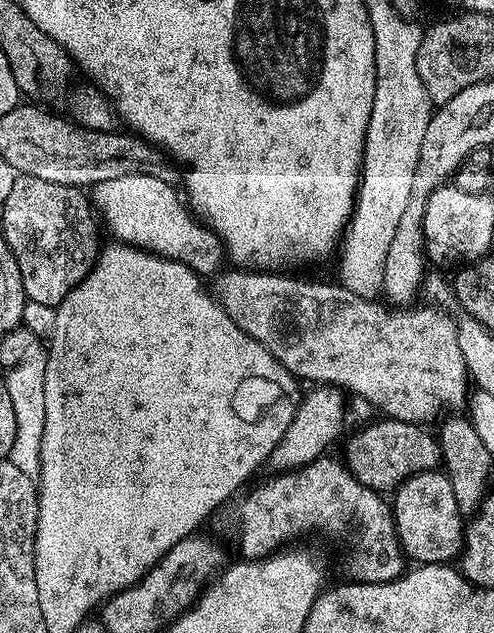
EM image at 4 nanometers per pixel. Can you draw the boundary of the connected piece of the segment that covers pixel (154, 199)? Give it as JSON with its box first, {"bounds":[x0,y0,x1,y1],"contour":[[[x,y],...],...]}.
{"bounds":[89,174,225,278],"contour":[[[129,174],[126,178],[109,178],[109,182],[91,185],[89,199],[94,211],[107,219],[107,228],[118,243],[179,260],[203,278],[214,277],[224,267],[225,249],[221,238],[192,215],[176,185],[161,182],[161,178],[149,174]]]}

